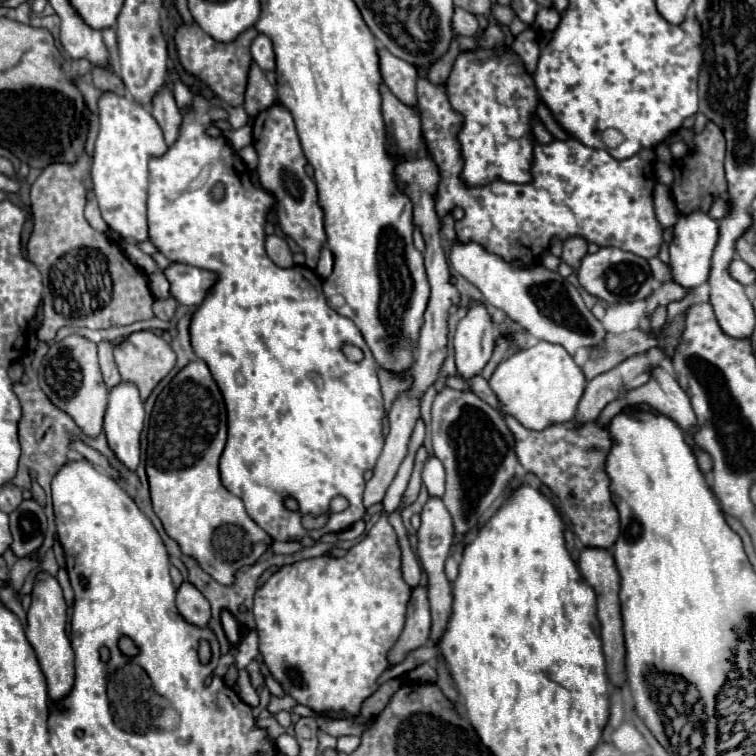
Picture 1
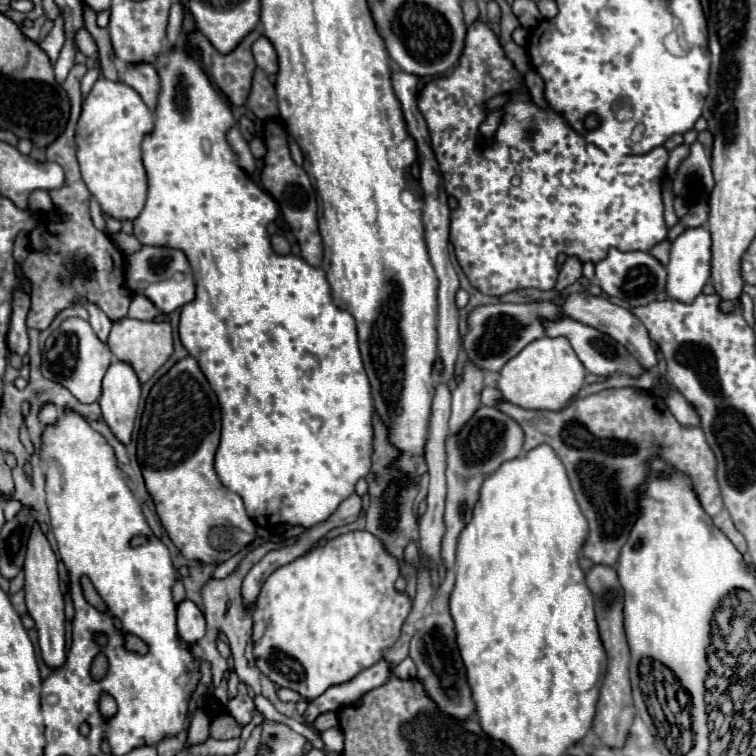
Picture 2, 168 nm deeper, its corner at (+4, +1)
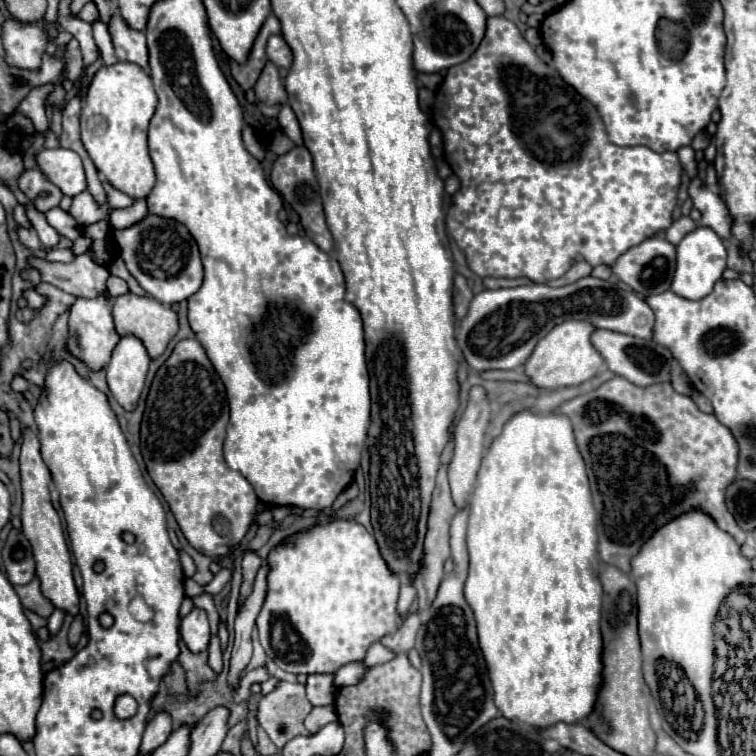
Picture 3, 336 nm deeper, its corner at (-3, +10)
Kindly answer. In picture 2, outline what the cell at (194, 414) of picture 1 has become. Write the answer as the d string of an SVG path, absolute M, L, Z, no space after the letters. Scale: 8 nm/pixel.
M185 357L153 385L147 397L137 457L147 491L169 539L185 559L207 565L231 559L257 537L257 527L247 517L241 497L221 485L213 469L219 435L221 411L217 397L197 361Z

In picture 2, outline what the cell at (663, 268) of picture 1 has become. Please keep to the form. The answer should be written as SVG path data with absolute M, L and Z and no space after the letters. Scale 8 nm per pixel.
M661 241L661 243L655 245L649 253L651 253L661 265L667 265L667 261L669 261L669 247L671 247L671 245L669 245L667 241Z

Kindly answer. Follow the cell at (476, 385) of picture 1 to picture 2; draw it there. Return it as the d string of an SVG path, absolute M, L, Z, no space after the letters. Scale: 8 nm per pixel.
M623 387L579 397L563 411L527 411L505 399L499 399L495 407L517 421L523 429L523 451L531 451L541 443L549 443L563 461L577 503L589 521L589 535L581 553L593 563L613 565L617 561L629 529L637 519L637 487L645 481L647 461L655 453L691 477L697 497L713 523L733 541L739 553L747 551L745 537L737 531L729 511L721 501L715 479L717 461L705 441L703 429L679 425L661 397L655 397L645 389Z

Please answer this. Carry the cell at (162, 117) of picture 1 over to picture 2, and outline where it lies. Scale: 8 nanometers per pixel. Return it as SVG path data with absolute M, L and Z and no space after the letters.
M139 63L139 65L127 65L125 75L123 75L125 83L129 87L133 87L143 103L155 111L157 107L157 99L159 99L159 91L161 91L161 83L159 83L159 73L151 63Z

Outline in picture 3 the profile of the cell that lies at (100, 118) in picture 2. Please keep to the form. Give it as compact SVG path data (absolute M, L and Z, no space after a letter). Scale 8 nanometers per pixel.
M116 62L112 66L102 66L92 76L88 96L82 106L82 142L90 158L114 188L134 200L146 198L156 182L146 144L148 122L154 116L156 104L158 98L148 72L140 70L140 66L132 62Z

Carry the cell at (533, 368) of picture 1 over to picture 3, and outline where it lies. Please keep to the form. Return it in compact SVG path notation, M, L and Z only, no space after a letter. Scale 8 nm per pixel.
M568 320L554 326L536 344L532 356L526 362L526 374L532 378L532 384L544 390L554 390L564 386L578 386L586 380L592 380L604 368L604 358L590 342L590 336L594 332L596 332L596 326L584 320Z

